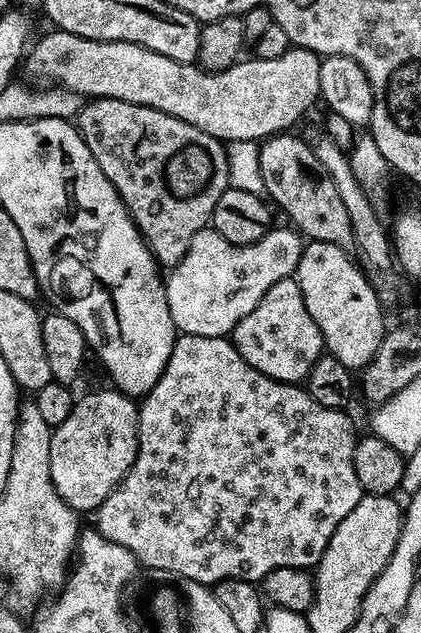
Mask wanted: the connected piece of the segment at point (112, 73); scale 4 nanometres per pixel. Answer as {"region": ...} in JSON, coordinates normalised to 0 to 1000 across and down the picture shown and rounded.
{"region":[[[124,51],[109,58],[93,60],[88,73],[83,65],[57,92],[55,109],[57,114],[59,109],[69,114],[71,130],[109,128],[109,136],[143,137],[192,156],[252,153],[283,156],[292,163],[368,169],[368,175],[416,182],[416,188],[435,188],[435,194],[454,194],[454,201],[492,207],[492,213],[527,226],[546,223],[618,226],[660,210],[694,205],[698,202],[694,197],[743,164],[755,164],[762,150],[758,112],[765,92],[736,77],[691,74],[672,87],[663,87],[663,93],[615,93],[608,88],[594,96],[565,93],[558,101],[525,115],[494,115],[475,101],[397,93],[397,87],[378,87],[378,81],[359,81],[330,68],[219,65],[176,52]]]}

